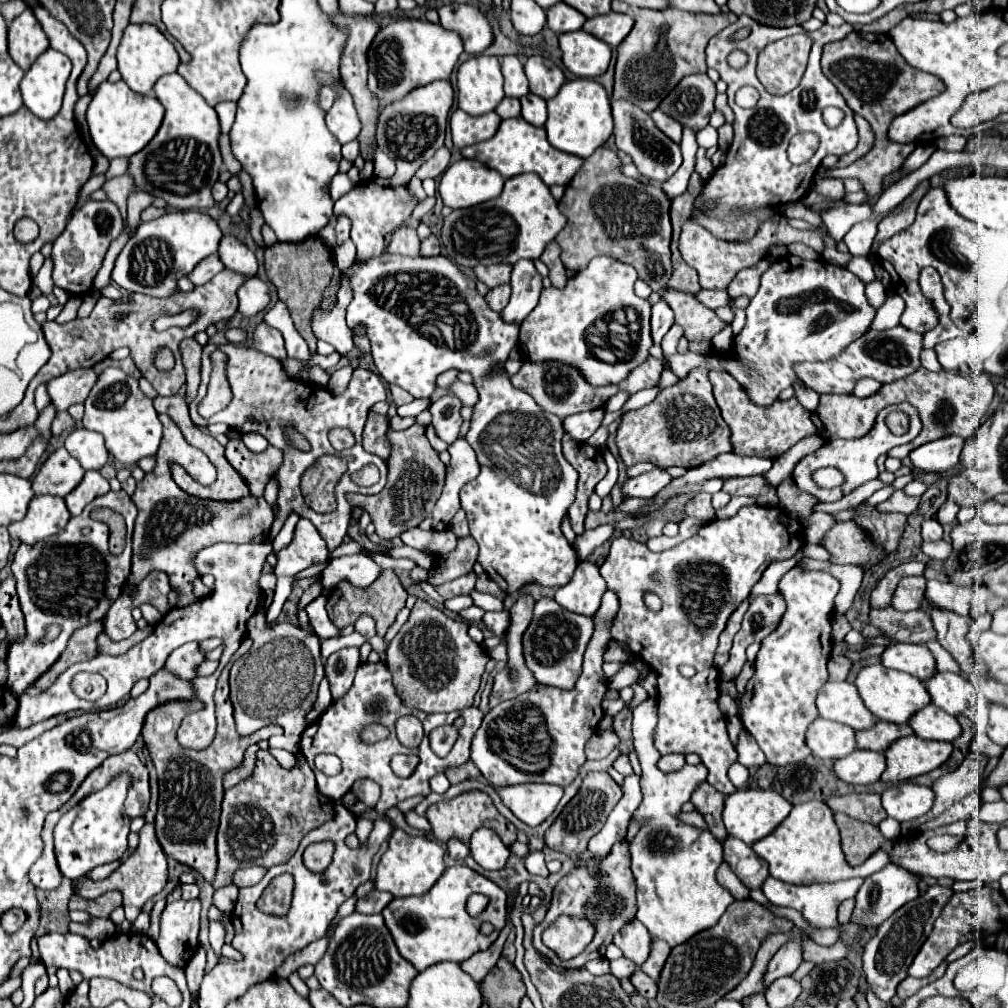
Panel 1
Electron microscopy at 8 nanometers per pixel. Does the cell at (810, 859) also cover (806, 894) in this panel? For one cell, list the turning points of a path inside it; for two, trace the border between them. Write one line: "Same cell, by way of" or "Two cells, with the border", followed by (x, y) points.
Two cells, with the border (770, 876), (774, 877), (775, 879), (780, 879), (785, 883), (790, 883), (793, 885), (825, 884), (847, 880), (853, 877), (864, 878)

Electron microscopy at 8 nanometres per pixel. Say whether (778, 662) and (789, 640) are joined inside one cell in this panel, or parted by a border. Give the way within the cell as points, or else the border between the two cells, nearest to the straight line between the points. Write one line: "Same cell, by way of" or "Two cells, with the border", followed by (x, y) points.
Same cell, by way of (779, 651)

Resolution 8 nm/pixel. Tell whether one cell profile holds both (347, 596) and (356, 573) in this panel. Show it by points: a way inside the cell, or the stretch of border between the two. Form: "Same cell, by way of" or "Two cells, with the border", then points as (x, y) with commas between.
Two cells, with the border (330, 590), (343, 581), (350, 583), (353, 587), (369, 588), (377, 581), (384, 570)

